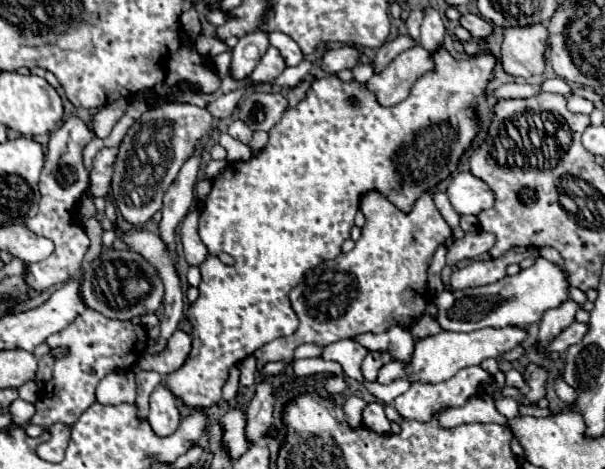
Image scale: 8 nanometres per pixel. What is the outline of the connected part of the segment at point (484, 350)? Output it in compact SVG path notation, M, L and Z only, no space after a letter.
M487 327L471 333L455 333L455 331L441 331L439 335L417 339L415 345L415 357L411 359L411 369L403 369L403 365L395 365L395 361L381 367L377 383L391 383L395 379L407 379L407 381L427 381L427 383L441 383L451 379L459 369L479 365L487 357L499 357L517 345L523 343L527 337L527 331L523 327Z

